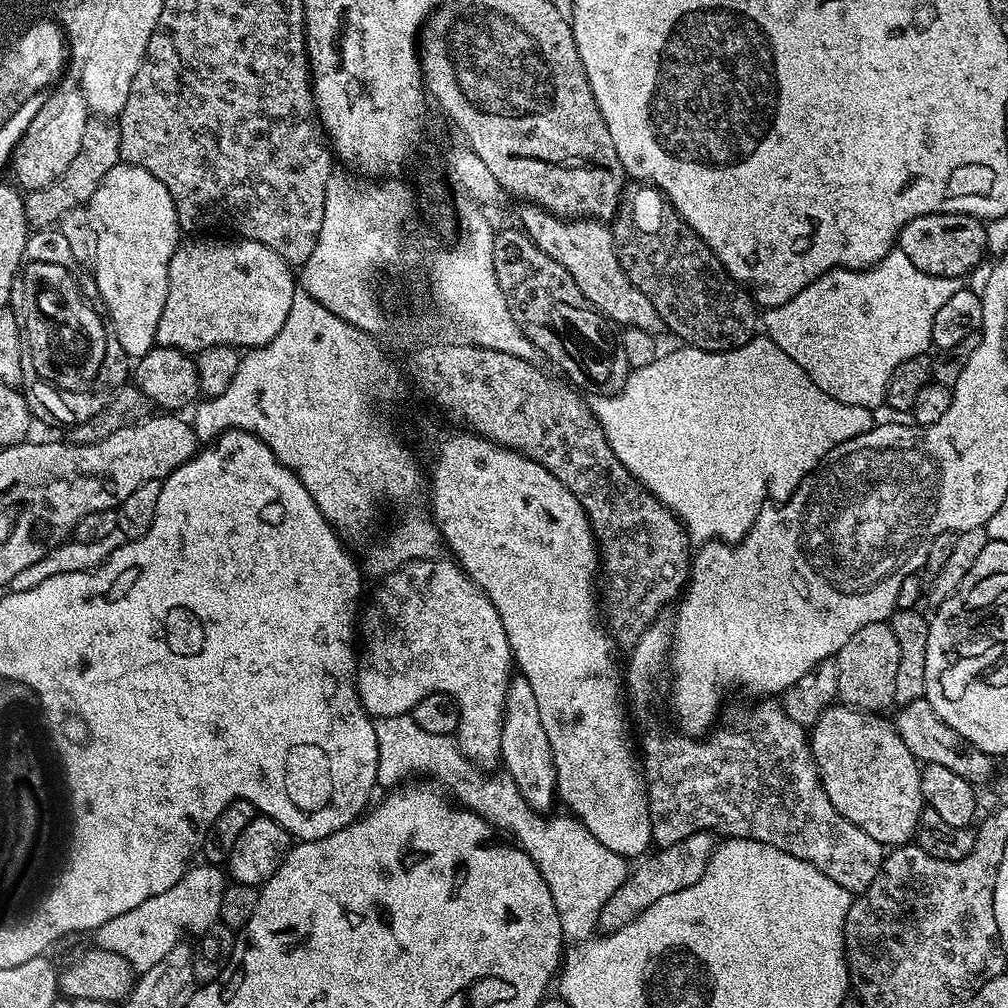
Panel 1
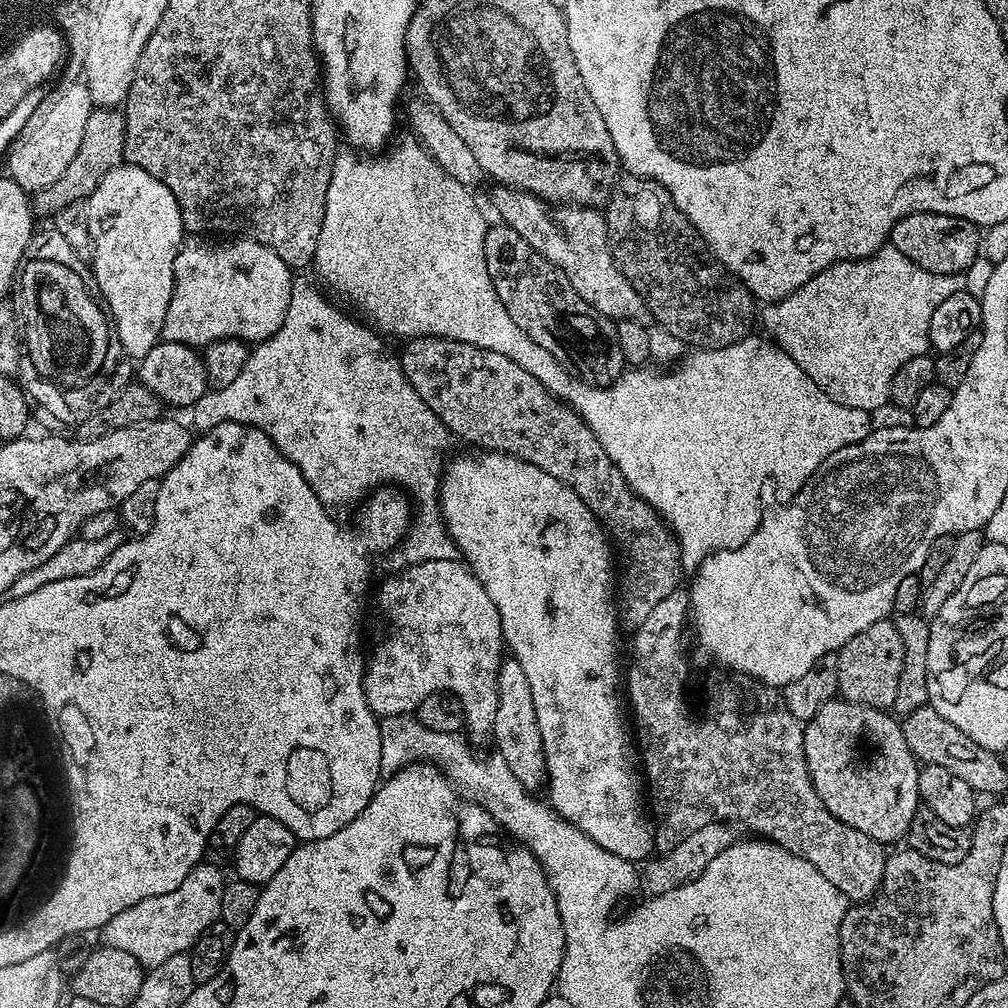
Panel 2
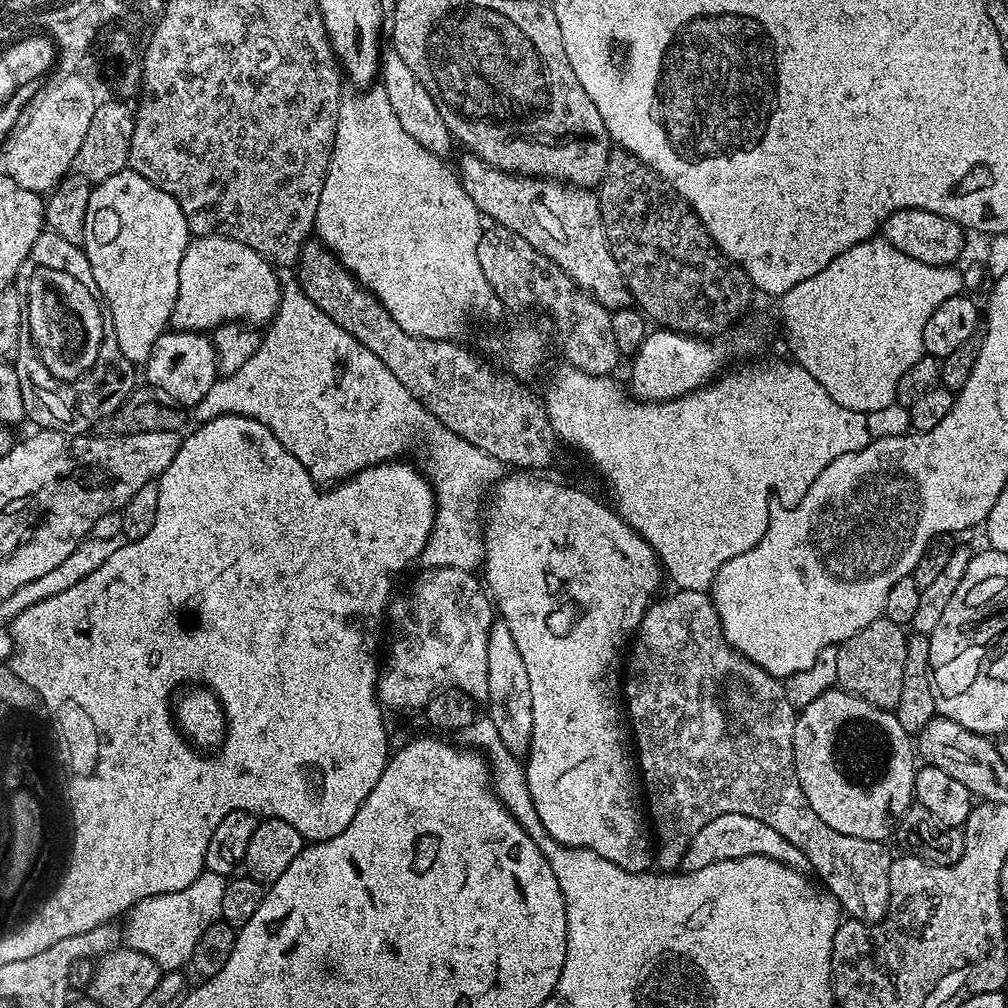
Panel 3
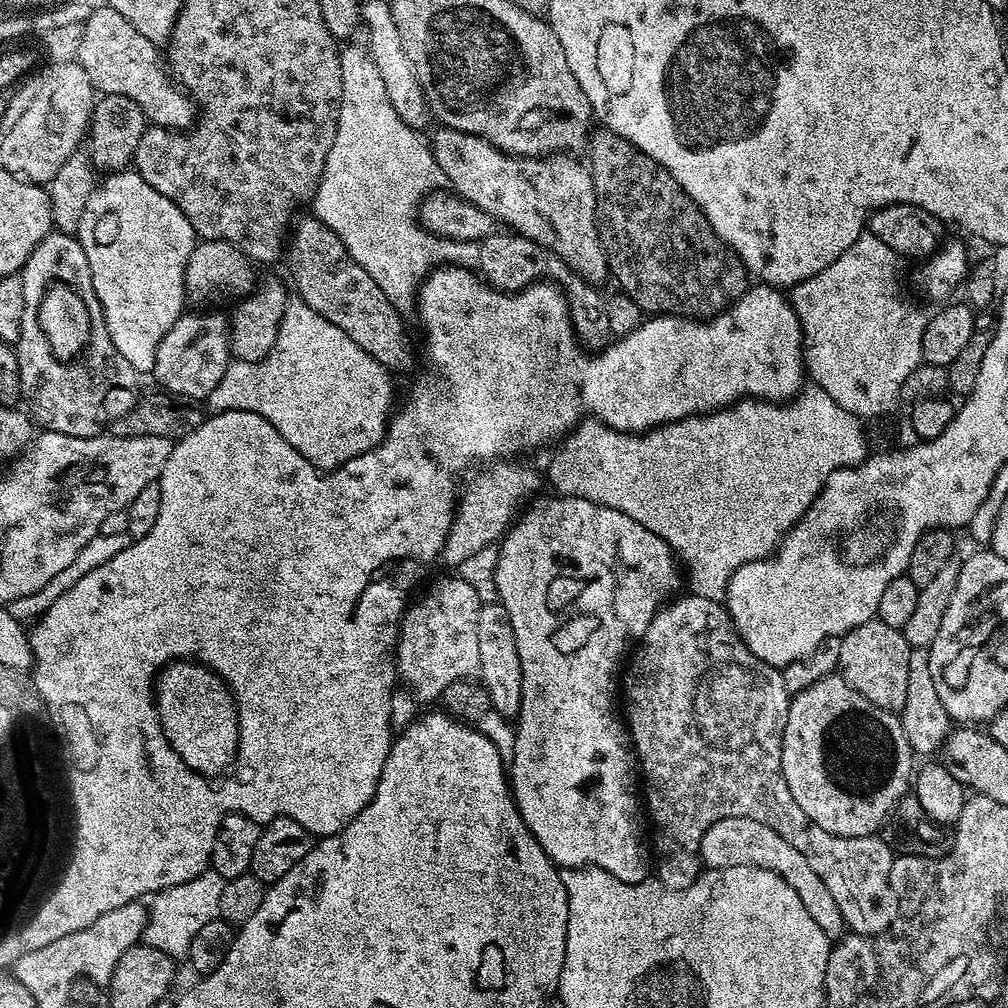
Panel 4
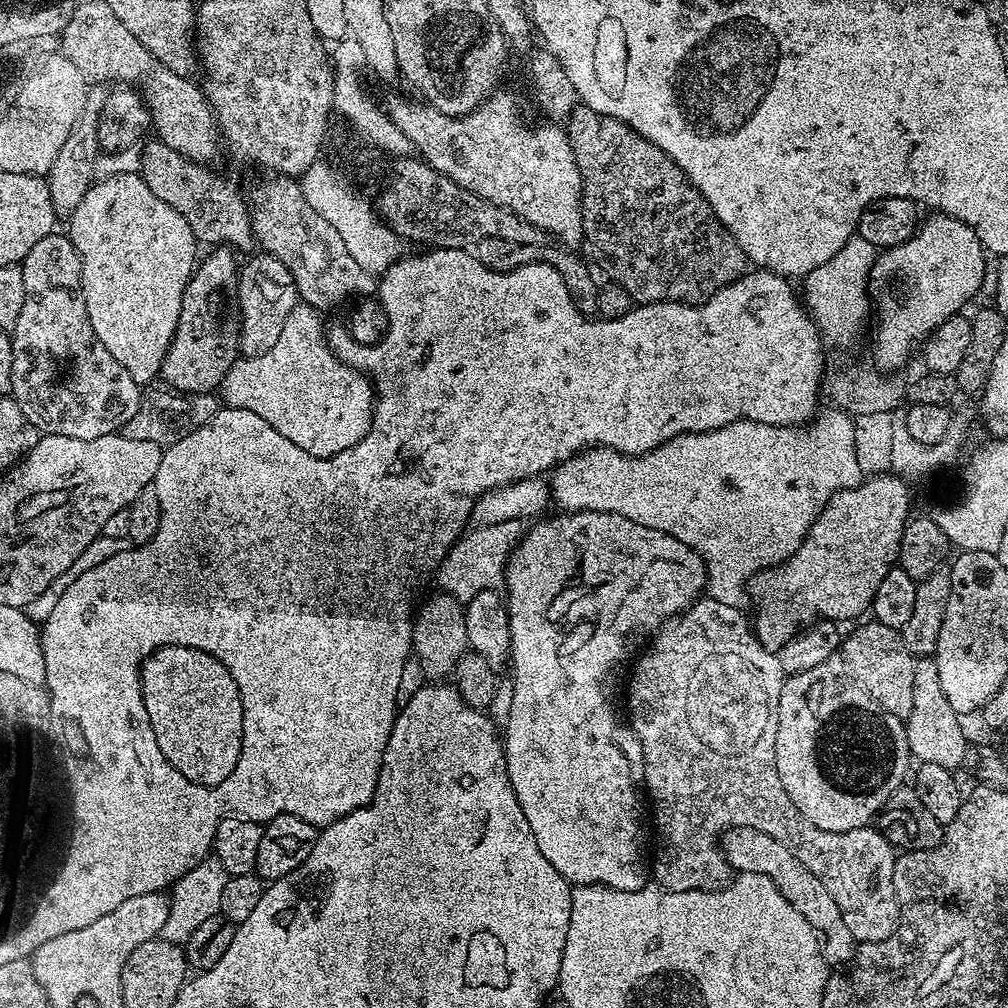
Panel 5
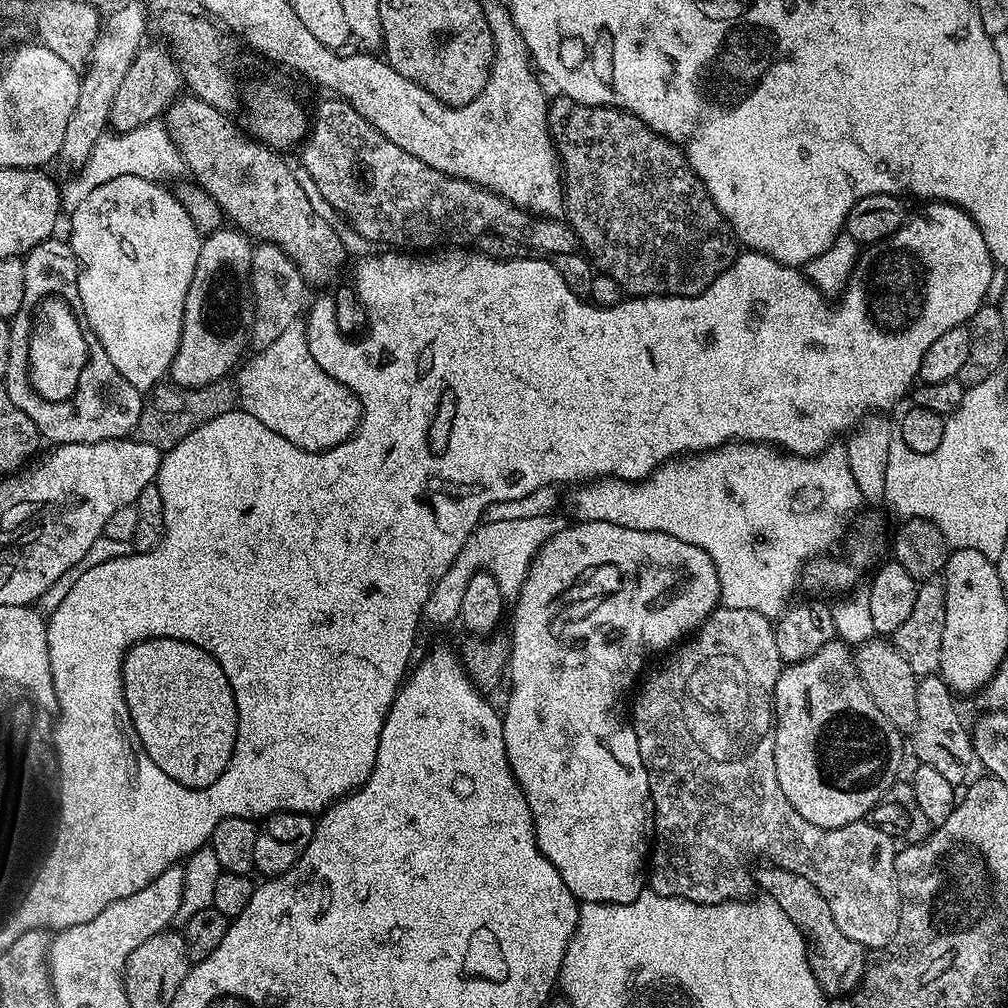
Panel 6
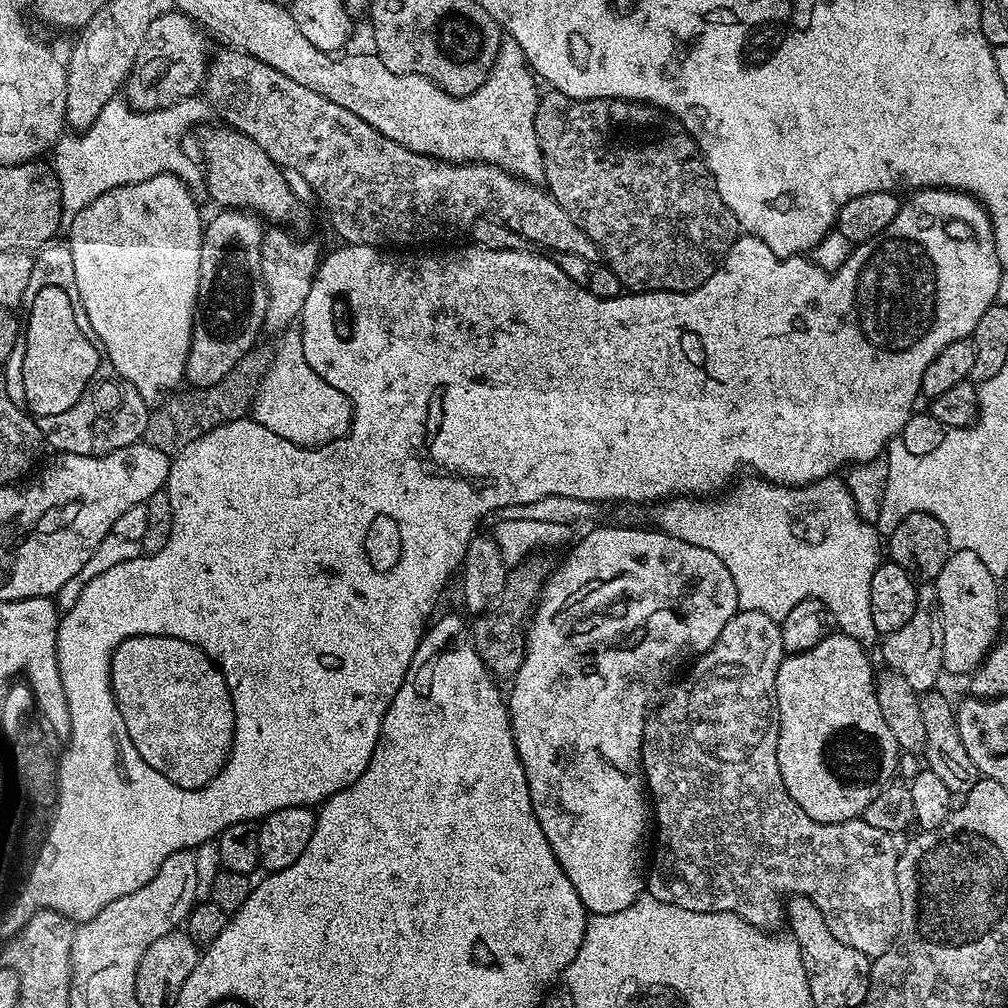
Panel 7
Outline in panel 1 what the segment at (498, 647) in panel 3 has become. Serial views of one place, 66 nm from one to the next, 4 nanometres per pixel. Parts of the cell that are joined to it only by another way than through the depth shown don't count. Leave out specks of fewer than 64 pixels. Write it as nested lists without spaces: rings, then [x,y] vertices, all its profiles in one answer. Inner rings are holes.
[[[519,674],[513,675],[511,683],[508,684],[500,759],[503,771],[516,783],[522,798],[533,811],[548,814],[552,803],[557,803],[558,800],[556,767],[550,750],[550,742],[546,738],[546,730],[542,730],[542,714],[538,714],[534,686],[530,686],[530,682],[526,682],[526,678]]]

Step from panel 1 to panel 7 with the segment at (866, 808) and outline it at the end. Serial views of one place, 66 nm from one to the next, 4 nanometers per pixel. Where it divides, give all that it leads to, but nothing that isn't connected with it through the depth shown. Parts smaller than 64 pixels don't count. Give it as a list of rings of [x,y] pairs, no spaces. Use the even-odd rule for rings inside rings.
[[[836,630],[810,650],[785,655],[778,666],[778,770],[790,798],[794,798],[814,822],[846,822],[863,817],[866,806],[878,798],[885,784],[898,772],[902,753],[898,742],[894,742],[894,734],[890,734],[890,726],[886,726],[886,718],[882,718],[876,697],[876,676],[864,652],[867,652],[865,645]]]

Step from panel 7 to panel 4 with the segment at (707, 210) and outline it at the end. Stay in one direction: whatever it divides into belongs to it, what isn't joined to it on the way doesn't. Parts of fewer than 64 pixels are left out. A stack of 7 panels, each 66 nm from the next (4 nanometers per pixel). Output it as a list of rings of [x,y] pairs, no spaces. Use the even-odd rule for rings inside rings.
[[[596,130],[591,133],[586,145],[587,152],[589,160],[587,163],[590,165],[596,191],[596,225],[600,231],[600,241],[604,247],[604,253],[608,259],[608,271],[611,279],[613,281],[616,279],[620,283],[619,291],[625,296],[634,298],[634,302],[638,302],[641,313],[657,316],[686,316],[694,320],[706,320],[720,312],[725,312],[734,301],[742,298],[742,294],[750,287],[748,268],[740,261],[734,249],[726,242],[722,242],[722,238],[718,238],[718,234],[714,234],[714,226],[710,226],[706,214],[702,214],[702,210],[690,198],[690,194],[686,194],[686,190],[682,190],[682,186],[678,186],[678,182],[674,182],[670,170],[666,170],[658,162],[654,162],[654,158],[650,158],[645,152],[638,150],[630,142],[626,142],[626,138],[607,130]]]

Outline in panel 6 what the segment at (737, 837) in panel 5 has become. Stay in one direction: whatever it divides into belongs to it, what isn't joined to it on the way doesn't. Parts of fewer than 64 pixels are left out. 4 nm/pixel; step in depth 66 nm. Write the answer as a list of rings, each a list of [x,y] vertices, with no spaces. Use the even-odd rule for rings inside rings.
[[[768,866],[764,872],[763,891],[779,902],[782,910],[790,917],[790,922],[798,926],[798,930],[808,941],[808,961],[825,997],[847,996],[853,992],[864,976],[866,950],[858,942],[846,938],[842,930],[838,930],[838,922],[834,922],[834,914],[830,914],[830,906],[826,898],[822,898],[820,891],[806,878],[775,866]]]

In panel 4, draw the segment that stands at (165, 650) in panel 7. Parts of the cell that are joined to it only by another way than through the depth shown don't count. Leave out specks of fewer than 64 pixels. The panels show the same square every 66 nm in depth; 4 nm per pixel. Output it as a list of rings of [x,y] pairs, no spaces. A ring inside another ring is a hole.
[[[172,661],[157,675],[154,699],[164,737],[188,768],[213,778],[223,775],[235,763],[240,733],[235,697],[211,668],[196,661]]]

